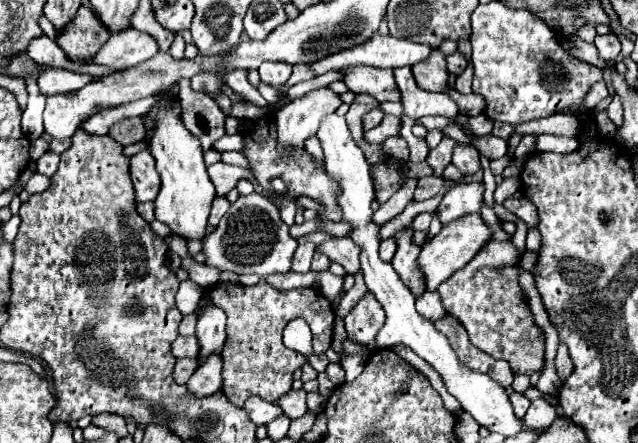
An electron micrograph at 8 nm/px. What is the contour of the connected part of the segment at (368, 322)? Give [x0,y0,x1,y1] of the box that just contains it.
[346,293,384,351]

